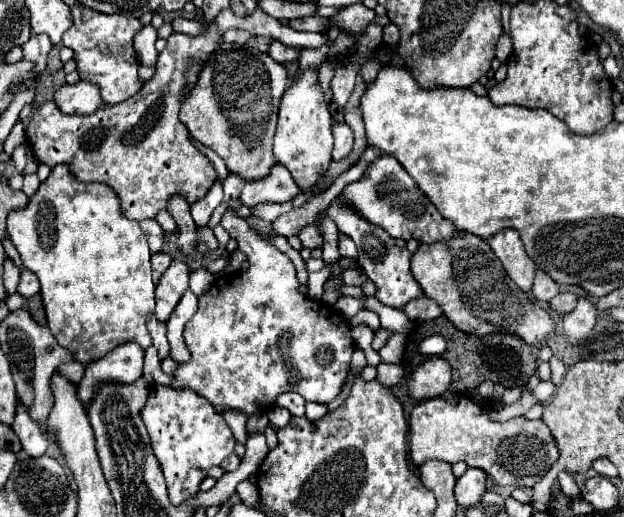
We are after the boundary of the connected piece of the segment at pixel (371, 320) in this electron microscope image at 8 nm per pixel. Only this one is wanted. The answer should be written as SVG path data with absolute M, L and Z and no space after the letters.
M359 310L351 320L349 320L349 324L351 326L355 326L355 324L367 324L373 332L377 332L379 328L381 328L381 324L379 324L379 316L375 314L375 312L371 312L371 310Z

